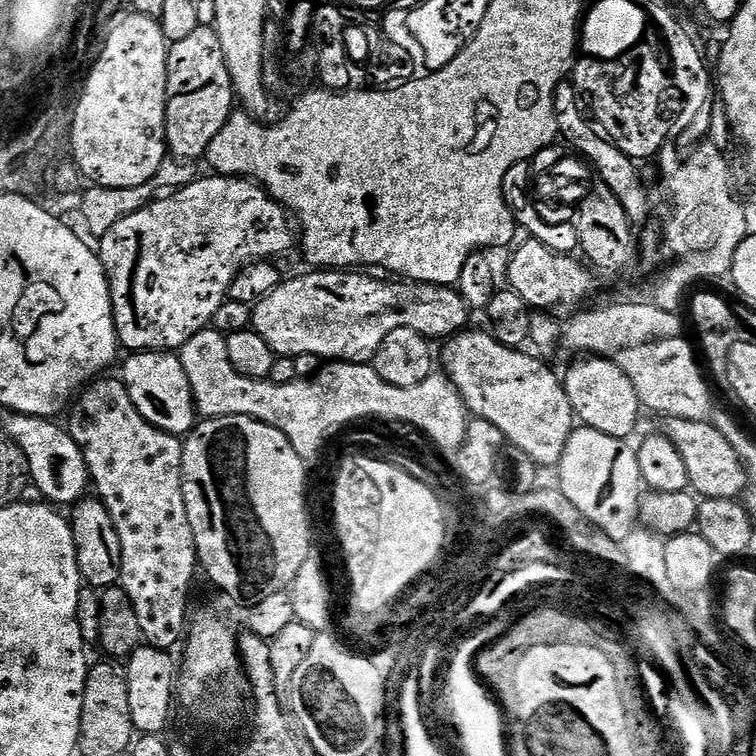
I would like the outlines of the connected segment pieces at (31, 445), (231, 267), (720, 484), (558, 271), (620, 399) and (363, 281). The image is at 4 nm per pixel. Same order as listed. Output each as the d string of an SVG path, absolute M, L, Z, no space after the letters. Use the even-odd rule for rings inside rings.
M8 414L5 417L5 420L2 420L2 427L6 434L10 434L10 438L14 438L22 454L26 454L31 483L44 495L41 497L53 506L72 506L85 499L87 492L84 491L89 491L90 488L86 458L67 427L60 425L59 428L56 422L39 416Z
M208 174L205 180L193 179L192 183L186 185L186 187L173 191L163 198L157 198L142 210L122 218L122 222L117 222L110 229L110 234L101 236L98 240L98 255L104 267L104 273L108 275L108 289L112 295L112 313L116 323L116 338L119 347L121 349L128 348L129 353L163 352L183 348L186 342L190 342L190 338L194 338L194 334L198 334L203 328L211 325L214 314L218 314L218 306L222 306L224 301L229 299L232 284L236 281L236 275L246 265L255 264L258 260L272 260L277 258L276 256L282 255L283 252L288 252L291 248L294 248L293 228L294 224L289 213L285 212L283 206L277 200L273 200L266 189L260 187L255 180L219 174Z
M665 417L661 433L674 443L686 465L689 487L705 499L739 499L748 486L748 474L740 456L716 428L715 423Z
M536 239L526 240L513 254L512 261L508 264L507 287L517 292L533 310L549 314L561 314L560 312L572 314L583 309L584 299L592 288L592 280L594 281L593 273L579 259L576 261L575 255L561 255Z
M580 358L577 360L580 361L568 373L563 373L562 376L564 389L570 398L570 406L575 419L583 427L593 428L602 434L610 434L619 440L631 437L631 432L636 428L636 419L639 418L640 412L642 413L642 405L630 378L626 378L626 374L622 374L622 370L618 370L618 366L614 366L614 362L609 360L599 358Z
M308 270L305 276L285 279L262 302L252 309L251 331L256 332L270 346L277 357L297 357L314 354L324 362L346 364L372 364L378 354L378 346L386 342L386 334L409 328L427 336L429 341L447 341L469 327L470 309L455 287L446 284L418 284L375 280L375 275L360 270Z

